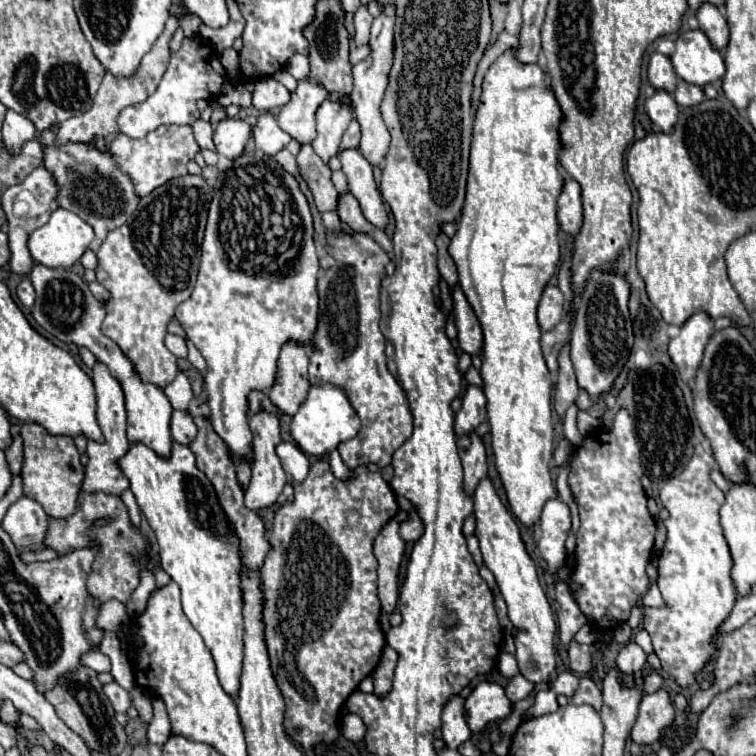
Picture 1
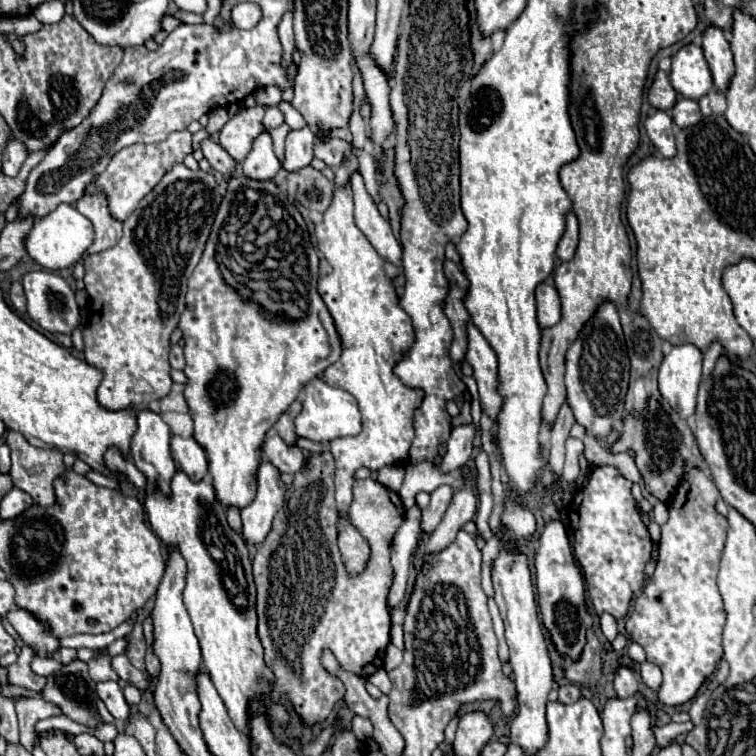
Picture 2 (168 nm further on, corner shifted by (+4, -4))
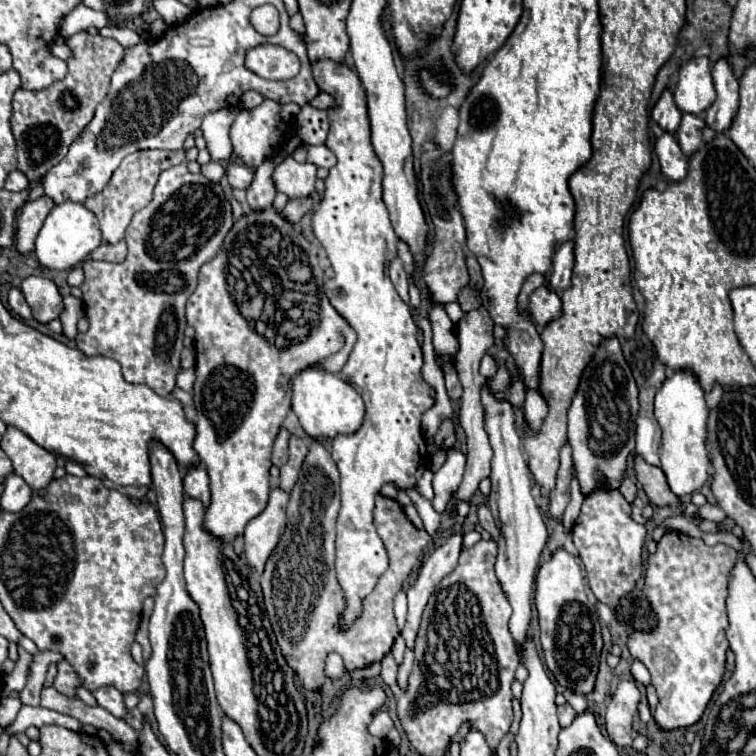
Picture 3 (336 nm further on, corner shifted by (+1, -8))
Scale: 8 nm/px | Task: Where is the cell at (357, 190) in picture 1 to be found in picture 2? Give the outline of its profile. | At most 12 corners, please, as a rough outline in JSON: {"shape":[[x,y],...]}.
{"shape":[[351,174],[357,228],[383,260],[401,266],[401,244]]}

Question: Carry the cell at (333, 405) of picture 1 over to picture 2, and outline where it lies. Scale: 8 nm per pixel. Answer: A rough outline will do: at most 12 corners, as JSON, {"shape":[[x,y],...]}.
{"shape":[[313,378],[303,388],[295,430],[329,442],[357,436],[355,398]]}

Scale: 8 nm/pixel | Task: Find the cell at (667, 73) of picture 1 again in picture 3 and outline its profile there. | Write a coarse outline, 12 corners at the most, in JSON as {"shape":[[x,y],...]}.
{"shape":[[670,90],[662,92],[652,108],[654,118],[664,130],[676,132],[682,112]]}

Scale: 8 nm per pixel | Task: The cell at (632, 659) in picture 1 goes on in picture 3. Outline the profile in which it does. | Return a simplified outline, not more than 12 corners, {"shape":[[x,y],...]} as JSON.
{"shape":[[620,680],[608,710],[608,738],[630,746],[640,702],[634,680]]}

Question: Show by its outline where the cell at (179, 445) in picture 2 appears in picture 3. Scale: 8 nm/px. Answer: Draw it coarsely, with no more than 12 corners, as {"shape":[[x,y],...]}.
{"shape":[[188,466],[184,472],[186,496],[208,506],[210,488],[204,466]]}

